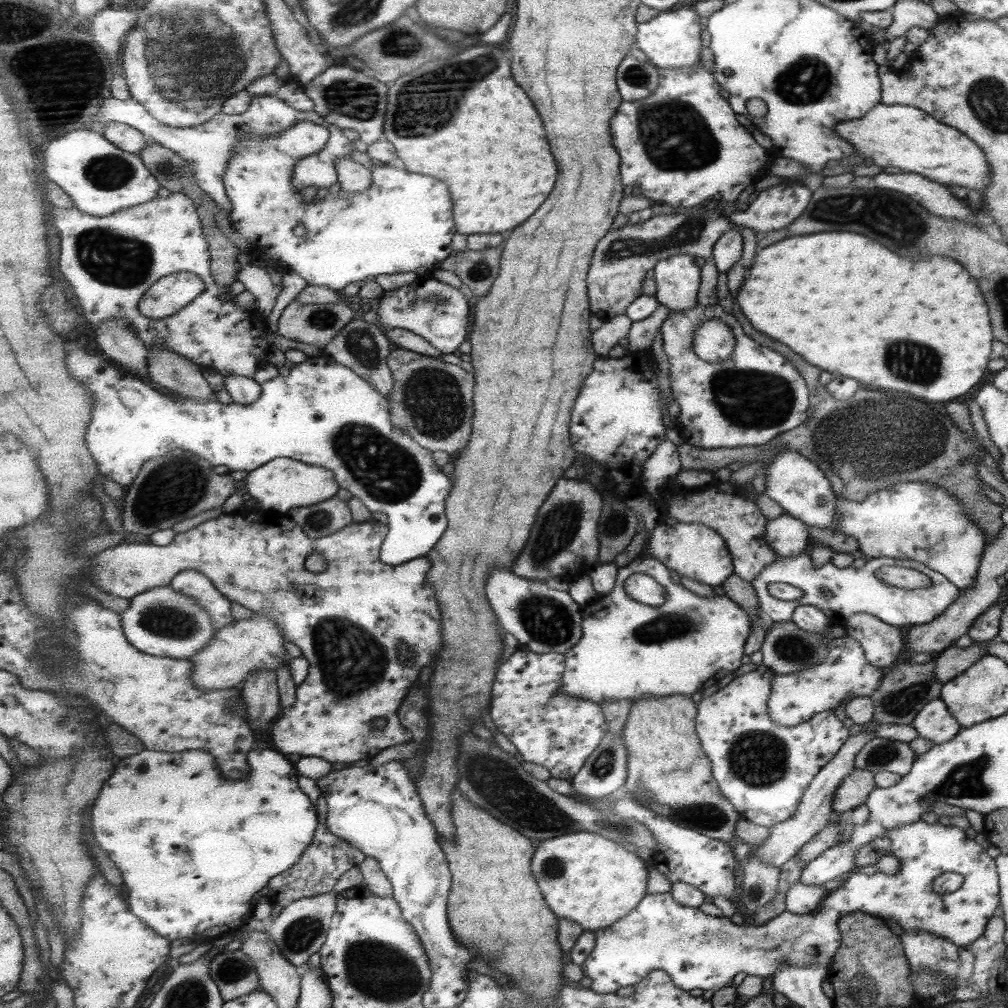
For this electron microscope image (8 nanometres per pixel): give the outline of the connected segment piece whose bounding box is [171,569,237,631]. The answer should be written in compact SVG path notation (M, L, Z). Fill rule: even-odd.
M184 570L176 576L171 584L174 590L180 594L188 594L189 598L195 599L200 607L212 614L212 622L216 628L222 630L228 625L234 625L237 620L232 614L234 602L216 586L215 582L203 571Z

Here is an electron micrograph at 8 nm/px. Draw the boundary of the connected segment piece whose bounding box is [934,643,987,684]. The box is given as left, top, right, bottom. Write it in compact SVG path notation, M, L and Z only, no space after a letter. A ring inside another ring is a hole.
M979 643L964 648L950 645L941 653L934 655L934 663L936 663L934 677L944 684L964 672L986 653L984 647L980 646Z

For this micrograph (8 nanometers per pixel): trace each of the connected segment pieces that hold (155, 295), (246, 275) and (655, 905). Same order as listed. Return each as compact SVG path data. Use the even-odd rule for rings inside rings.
M192 272L174 273L159 279L143 296L140 310L149 318L169 318L185 309L206 289L204 278Z
M251 262L240 270L239 280L243 282L247 290L256 296L259 303L257 312L267 319L274 312L276 298L284 290L284 282L276 286L274 278L271 278L269 266L255 265Z
M917 821L913 824L903 825L902 827L897 827L892 831L889 831L886 836L890 841L892 841L892 848L890 850L890 854L899 858L902 864L902 868L897 871L896 875L889 876L884 873L879 873L876 875L866 875L861 873L853 873L850 878L848 878L844 884L844 886L832 890L828 892L828 896L824 896L824 900L820 902L820 906L818 906L817 910L810 912L810 914L792 914L792 912L784 911L782 914L776 915L774 918L770 919L768 922L763 925L737 925L732 923L730 918L722 916L710 916L705 914L700 910L700 908L686 906L674 897L674 893L665 892L664 894L649 894L641 903L636 910L633 910L627 917L624 917L622 921L616 921L616 924L606 928L595 931L596 935L596 946L592 951L590 956L588 956L587 960L583 964L583 970L585 971L585 976L592 978L593 988L595 991L599 991L600 994L614 994L617 993L621 988L626 988L626 986L637 986L642 981L647 979L647 976L652 972L652 970L665 970L669 972L676 982L676 986L680 986L680 988L684 988L684 990L696 990L696 988L701 988L702 990L716 990L724 988L724 986L732 983L732 979L738 974L738 972L746 972L746 974L752 974L756 976L760 976L762 978L766 976L772 976L774 971L778 969L778 965L780 963L788 963L790 965L794 965L795 967L809 967L810 965L826 965L826 969L830 968L830 964L832 964L832 957L836 956L836 950L840 945L840 934L838 930L838 921L840 921L840 917L844 917L844 915L848 915L854 911L860 911L861 913L871 914L872 917L878 917L884 922L889 920L893 920L901 926L902 929L906 929L912 932L915 932L916 929L926 930L929 934L934 934L939 938L946 938L948 941L955 943L957 946L967 946L972 942L975 942L979 937L982 937L982 934L985 932L986 925L988 924L990 917L992 915L999 913L999 881L996 871L996 866L994 863L994 859L988 856L987 850L982 848L980 844L976 844L975 840L970 840L967 838L967 835L964 831L959 830L958 828L951 828L951 826L946 826L940 824L925 824L924 822ZM944 872L956 872L963 877L963 885L956 889L953 893L950 894L936 894L934 890L932 890L932 882L935 880L940 874Z

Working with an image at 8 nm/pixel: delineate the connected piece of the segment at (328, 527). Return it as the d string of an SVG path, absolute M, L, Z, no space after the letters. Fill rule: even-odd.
M337 495L330 500L312 506L296 508L290 512L296 522L304 527L312 538L324 538L340 532L355 522L350 503Z

